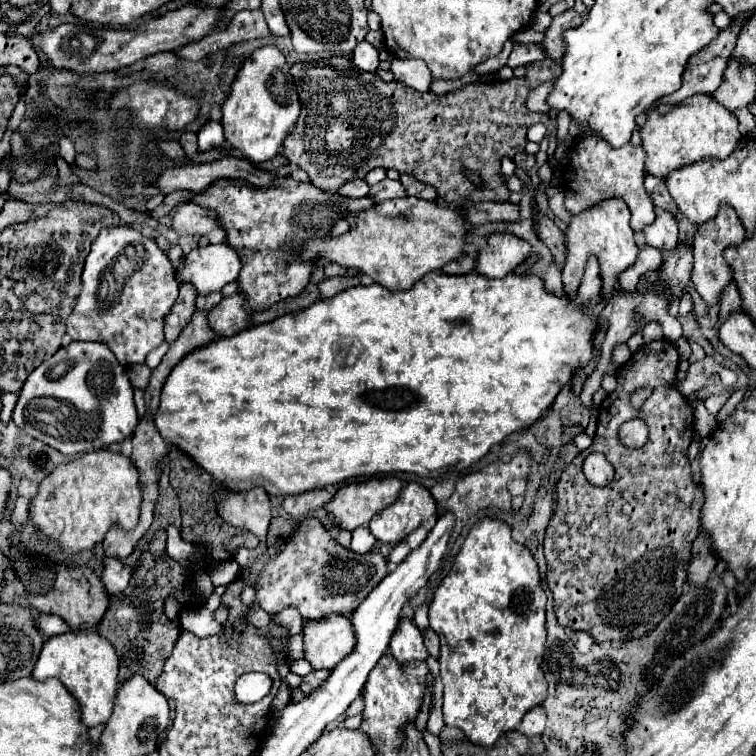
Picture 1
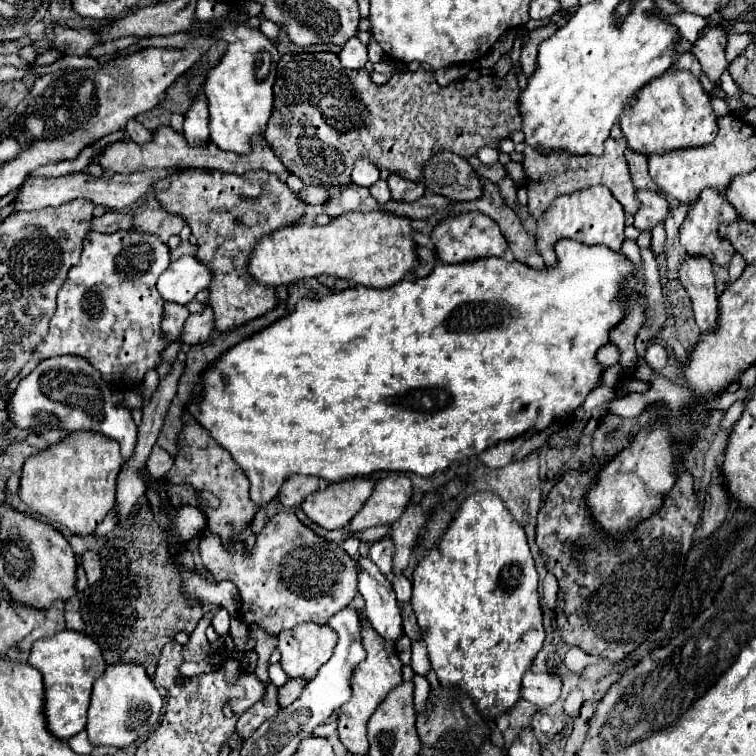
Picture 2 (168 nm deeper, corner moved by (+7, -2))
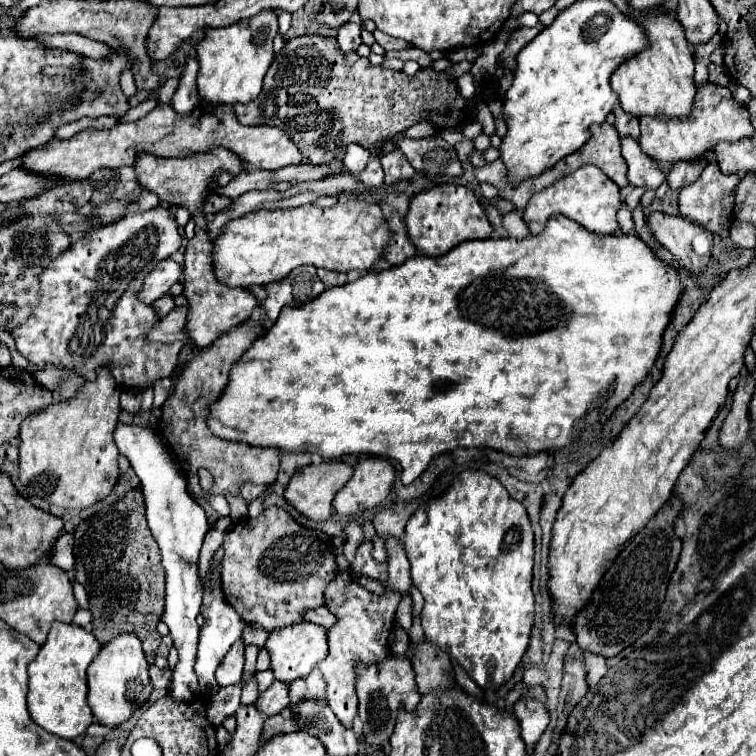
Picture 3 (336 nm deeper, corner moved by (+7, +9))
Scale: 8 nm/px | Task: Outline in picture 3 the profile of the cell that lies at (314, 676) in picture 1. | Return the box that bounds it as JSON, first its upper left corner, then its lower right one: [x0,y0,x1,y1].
[254,681,290,717]

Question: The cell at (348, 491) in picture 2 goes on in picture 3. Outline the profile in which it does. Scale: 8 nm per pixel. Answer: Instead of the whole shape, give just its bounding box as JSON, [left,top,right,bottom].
[284,461,352,521]

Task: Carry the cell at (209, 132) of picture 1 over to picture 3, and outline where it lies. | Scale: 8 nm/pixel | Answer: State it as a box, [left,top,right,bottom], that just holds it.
[172,57,198,115]

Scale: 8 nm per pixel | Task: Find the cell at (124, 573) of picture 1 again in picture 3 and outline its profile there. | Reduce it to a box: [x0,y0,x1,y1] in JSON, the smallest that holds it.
[50,531,74,573]

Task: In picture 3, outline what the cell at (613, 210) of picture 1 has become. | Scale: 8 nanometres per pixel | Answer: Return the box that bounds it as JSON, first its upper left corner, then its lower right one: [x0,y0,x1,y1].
[524,165,622,235]

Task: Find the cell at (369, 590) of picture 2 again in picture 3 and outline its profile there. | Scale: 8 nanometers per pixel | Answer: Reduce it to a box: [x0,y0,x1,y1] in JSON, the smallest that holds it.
[344,519,364,561]

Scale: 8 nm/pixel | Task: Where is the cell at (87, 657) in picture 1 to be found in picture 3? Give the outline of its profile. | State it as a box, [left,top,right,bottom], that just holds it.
[28,621,100,739]

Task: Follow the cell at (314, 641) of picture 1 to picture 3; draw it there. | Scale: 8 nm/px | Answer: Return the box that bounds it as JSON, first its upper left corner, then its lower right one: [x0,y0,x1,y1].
[264,621,328,681]

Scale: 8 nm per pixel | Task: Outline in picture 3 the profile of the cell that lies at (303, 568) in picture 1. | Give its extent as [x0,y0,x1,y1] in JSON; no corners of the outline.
[224,507,336,631]

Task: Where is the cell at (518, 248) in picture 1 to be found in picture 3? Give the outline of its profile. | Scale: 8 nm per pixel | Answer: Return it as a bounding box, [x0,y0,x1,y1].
[404,183,492,257]

